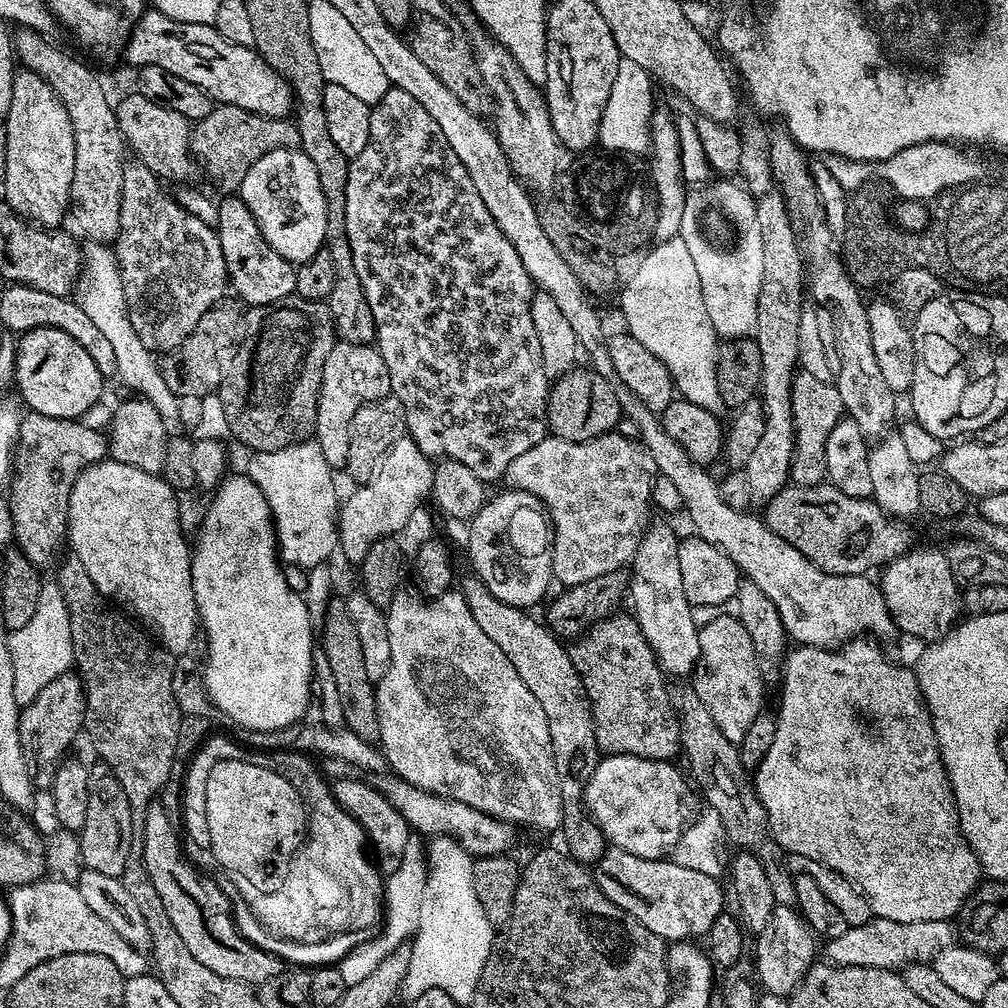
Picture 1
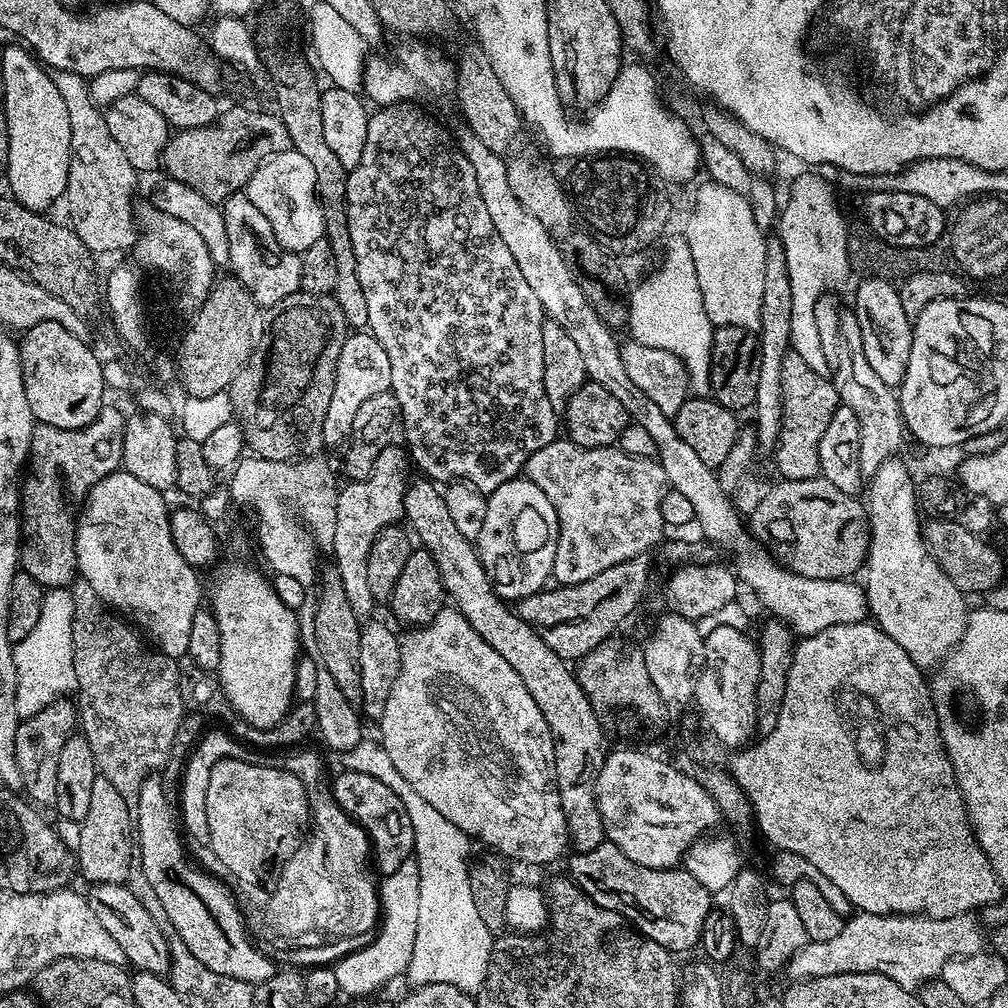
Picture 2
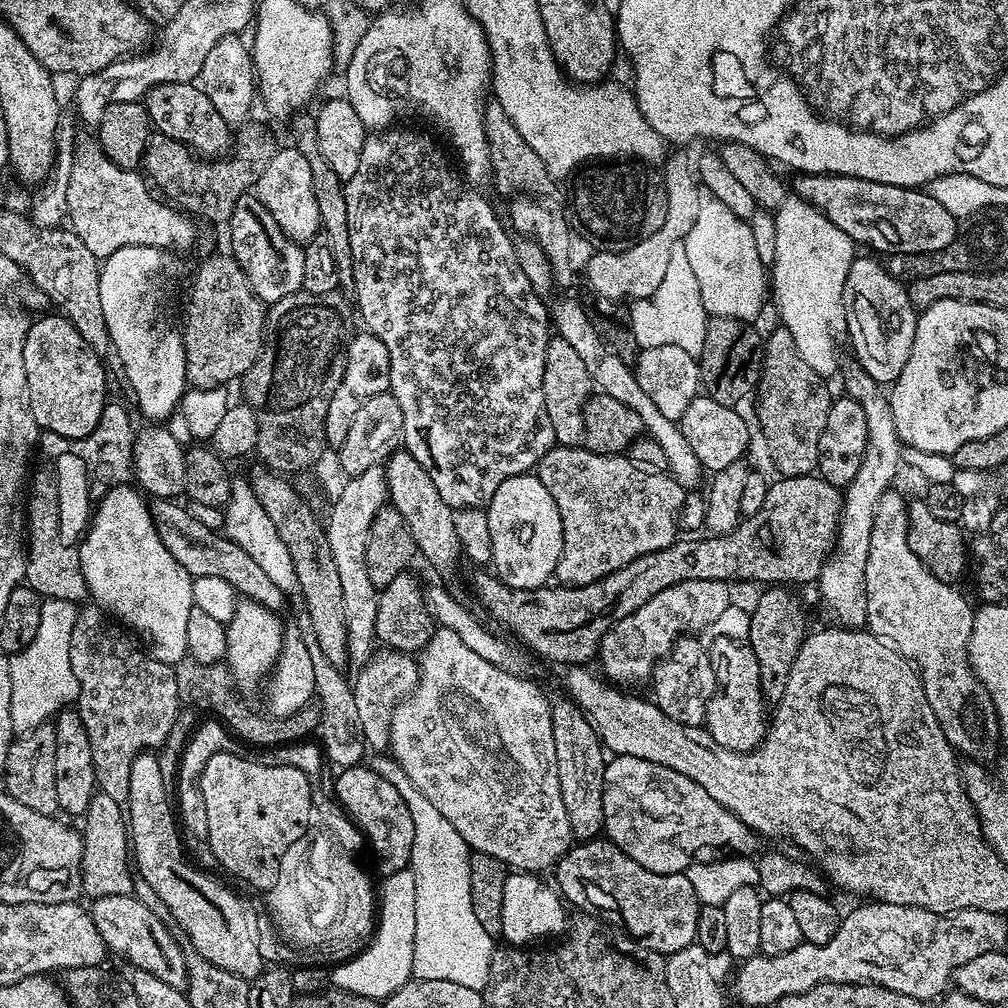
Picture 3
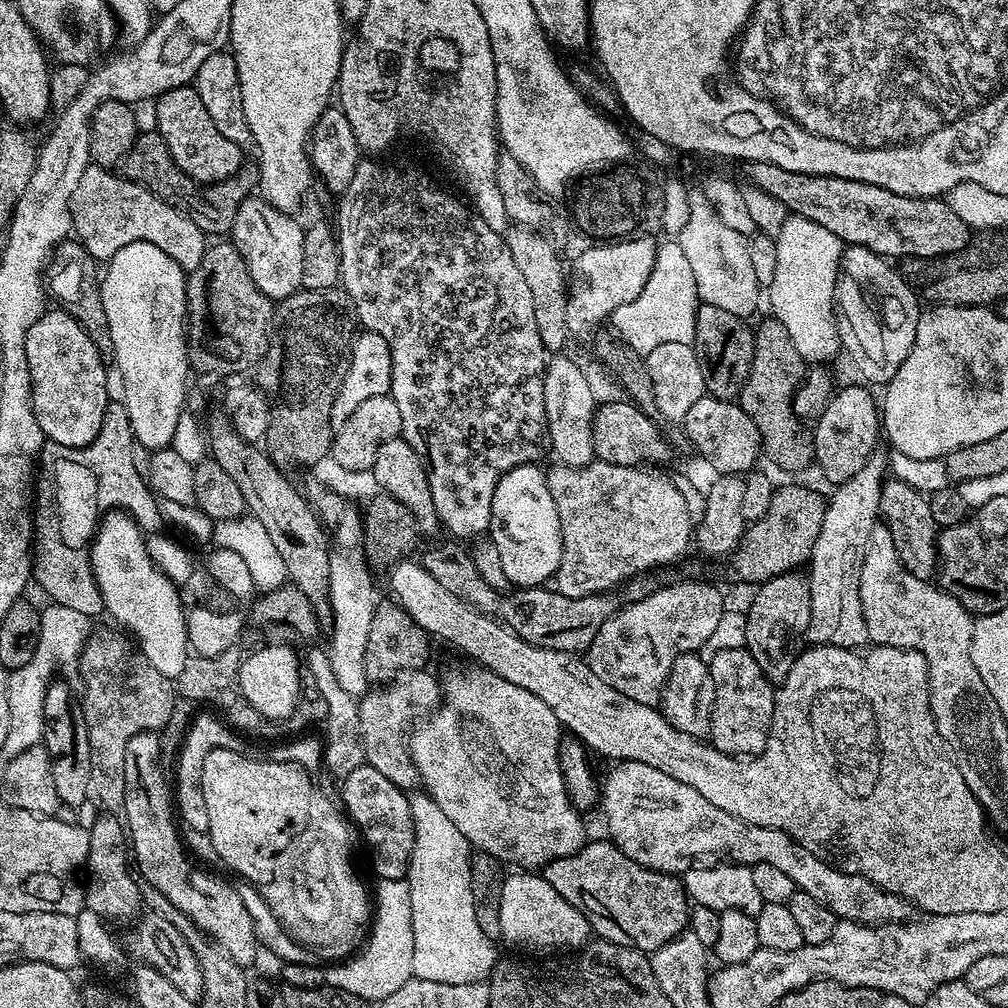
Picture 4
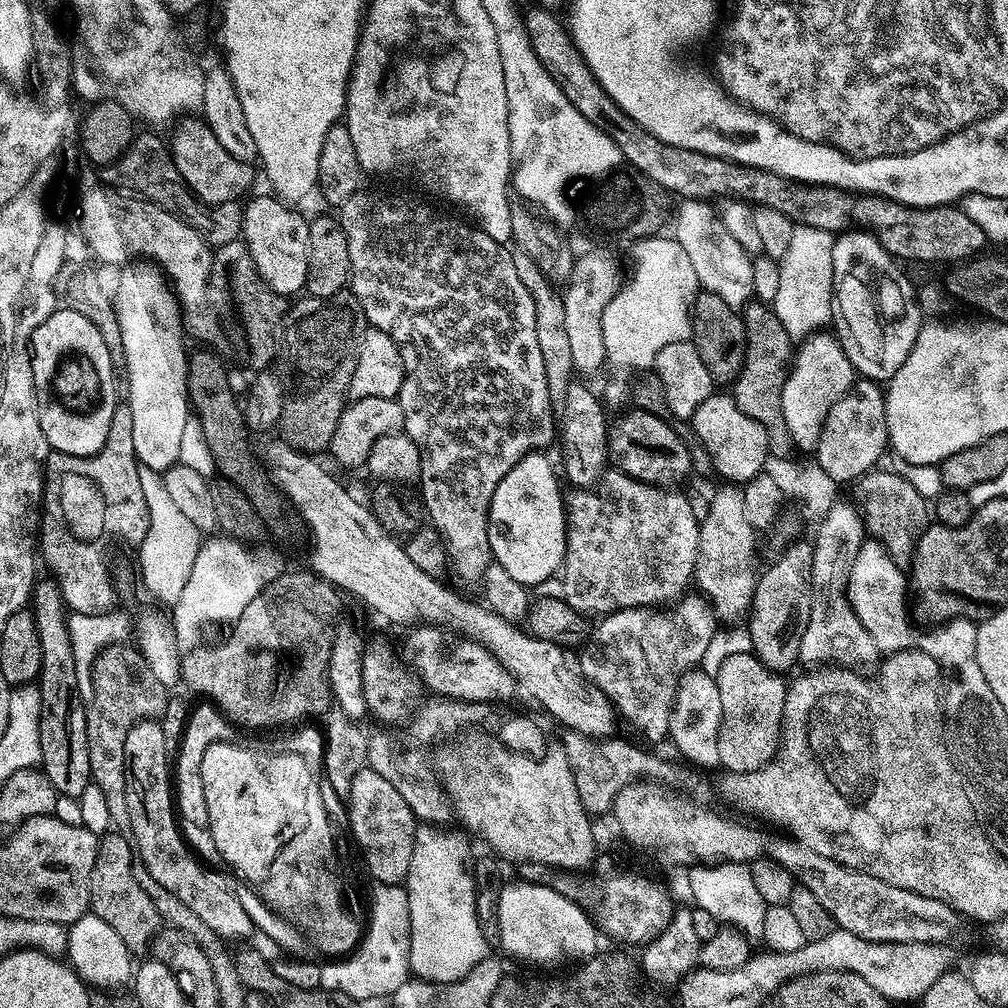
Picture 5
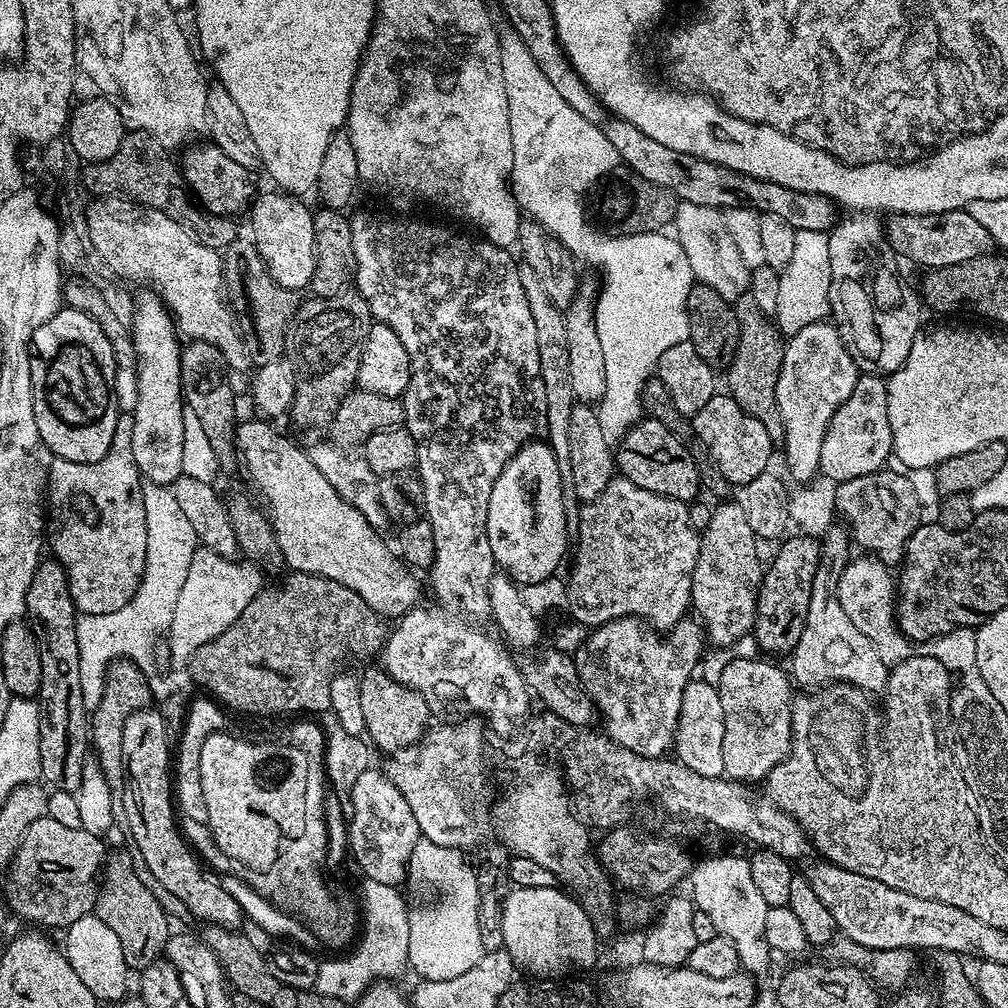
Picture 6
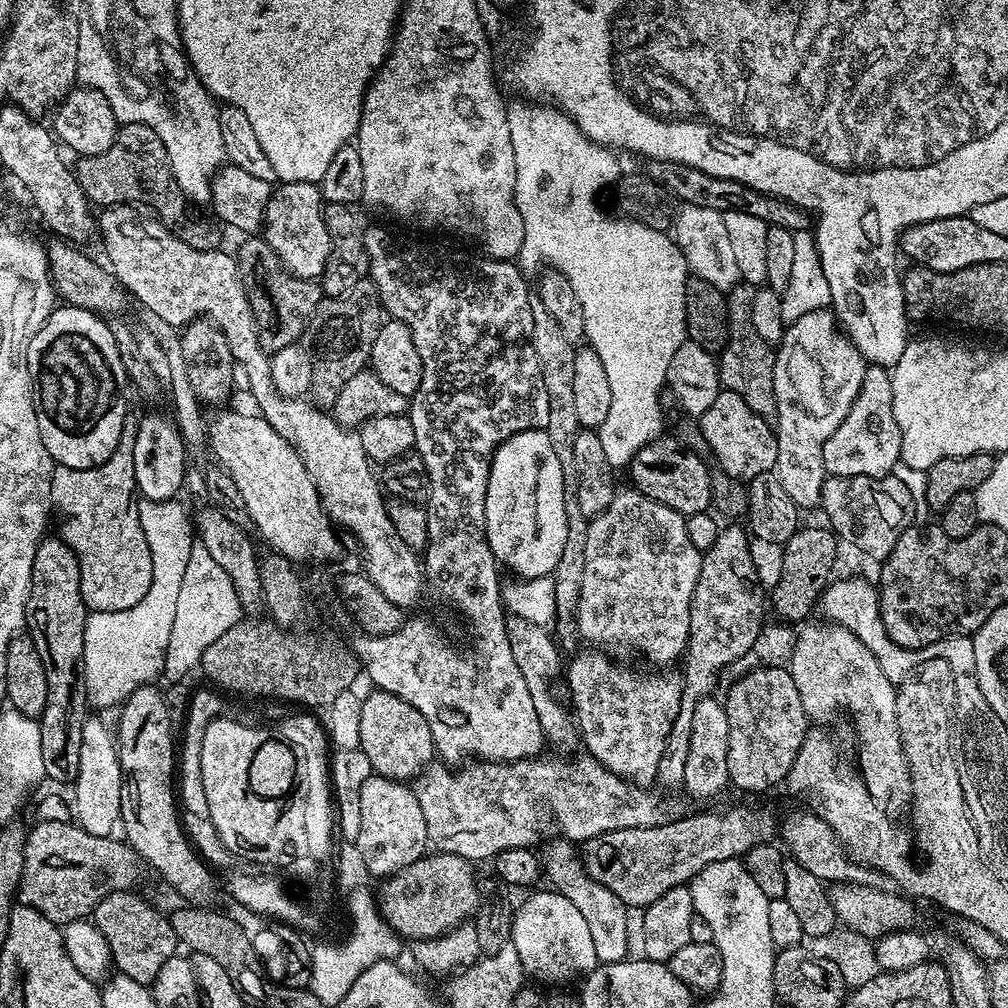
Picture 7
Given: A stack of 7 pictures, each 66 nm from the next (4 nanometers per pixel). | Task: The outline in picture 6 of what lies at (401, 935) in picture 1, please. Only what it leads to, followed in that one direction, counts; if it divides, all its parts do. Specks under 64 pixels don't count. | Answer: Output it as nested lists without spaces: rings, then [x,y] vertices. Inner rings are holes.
[[[365,879],[363,883],[362,935],[355,947],[347,953],[349,956],[345,960],[321,959],[316,979],[315,991],[345,1002],[359,1001],[373,984],[387,981],[392,978],[388,976],[396,976],[400,971],[408,968],[409,902],[404,901],[404,896],[400,893],[401,889],[397,886],[386,886],[386,882],[374,882],[370,879]]]

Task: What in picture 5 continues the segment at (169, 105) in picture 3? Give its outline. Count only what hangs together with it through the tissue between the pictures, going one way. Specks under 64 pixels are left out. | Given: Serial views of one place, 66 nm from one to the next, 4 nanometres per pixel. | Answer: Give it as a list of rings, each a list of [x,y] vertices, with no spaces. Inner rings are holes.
[[[203,119],[184,120],[172,132],[170,139],[172,161],[176,167],[176,175],[197,196],[197,201],[205,200],[208,204],[219,206],[239,201],[240,195],[252,184],[252,164],[244,164],[214,138],[210,126]]]

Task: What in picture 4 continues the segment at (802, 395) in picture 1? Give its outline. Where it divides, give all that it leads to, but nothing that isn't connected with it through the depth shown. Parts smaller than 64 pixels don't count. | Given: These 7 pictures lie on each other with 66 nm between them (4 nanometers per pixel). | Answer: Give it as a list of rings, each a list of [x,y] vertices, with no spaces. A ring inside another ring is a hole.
[[[775,318],[767,319],[755,325],[754,362],[738,403],[742,410],[746,410],[746,414],[750,414],[754,426],[758,426],[763,455],[769,456],[778,467],[796,472],[807,464],[811,465],[814,460],[812,432],[804,429],[805,421],[792,405],[796,391],[804,380],[806,361],[802,354],[798,354],[786,326],[782,326],[782,322]]]

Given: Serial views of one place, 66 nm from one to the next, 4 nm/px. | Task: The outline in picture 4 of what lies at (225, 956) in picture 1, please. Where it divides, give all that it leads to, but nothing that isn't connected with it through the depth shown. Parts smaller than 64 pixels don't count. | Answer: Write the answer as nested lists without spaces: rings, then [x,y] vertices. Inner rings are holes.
[[[139,732],[134,738],[130,738],[130,743],[126,746],[124,785],[126,794],[122,797],[122,816],[130,837],[130,852],[138,872],[140,867],[139,875],[143,883],[162,890],[162,894],[166,894],[166,898],[170,898],[170,902],[174,902],[174,906],[178,906],[178,910],[182,910],[182,914],[186,914],[186,918],[190,918],[190,922],[194,922],[194,926],[213,944],[217,944],[234,963],[241,966],[254,963],[256,948],[258,949],[255,927],[237,889],[232,884],[230,886],[226,881],[195,868],[182,843],[182,836],[174,819],[174,796],[170,791],[170,780],[160,765],[160,737],[157,733]]]

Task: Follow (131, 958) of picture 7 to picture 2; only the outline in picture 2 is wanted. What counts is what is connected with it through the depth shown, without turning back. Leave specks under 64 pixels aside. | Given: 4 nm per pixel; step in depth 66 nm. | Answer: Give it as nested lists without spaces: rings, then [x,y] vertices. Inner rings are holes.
[[[97,775],[90,797],[90,810],[79,825],[80,849],[74,860],[80,863],[80,872],[93,884],[123,884],[130,874],[130,858],[134,854],[134,808],[129,797],[118,794],[114,784]]]

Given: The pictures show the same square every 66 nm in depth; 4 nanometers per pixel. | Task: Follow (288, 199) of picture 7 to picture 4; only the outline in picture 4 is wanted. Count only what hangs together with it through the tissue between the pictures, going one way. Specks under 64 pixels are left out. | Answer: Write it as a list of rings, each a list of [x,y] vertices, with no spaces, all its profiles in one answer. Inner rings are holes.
[[[250,194],[238,206],[230,233],[230,242],[242,254],[250,278],[262,295],[273,302],[279,302],[301,291],[302,242],[304,228],[295,215],[283,212],[259,194]]]

